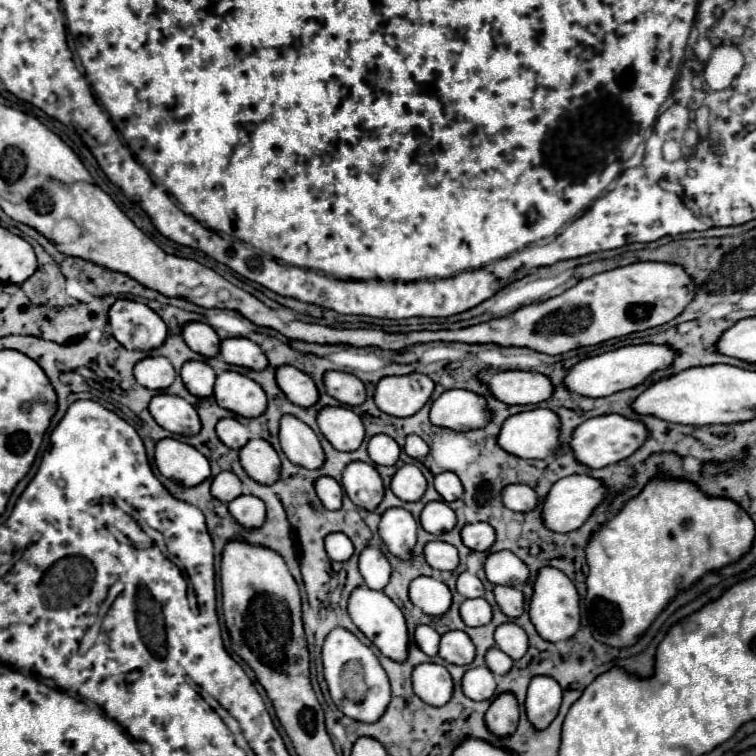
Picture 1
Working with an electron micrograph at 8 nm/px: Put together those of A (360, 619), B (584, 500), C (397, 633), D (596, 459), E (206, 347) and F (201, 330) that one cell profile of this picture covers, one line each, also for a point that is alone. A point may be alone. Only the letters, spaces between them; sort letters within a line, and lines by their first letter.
A C
B
D
E F

